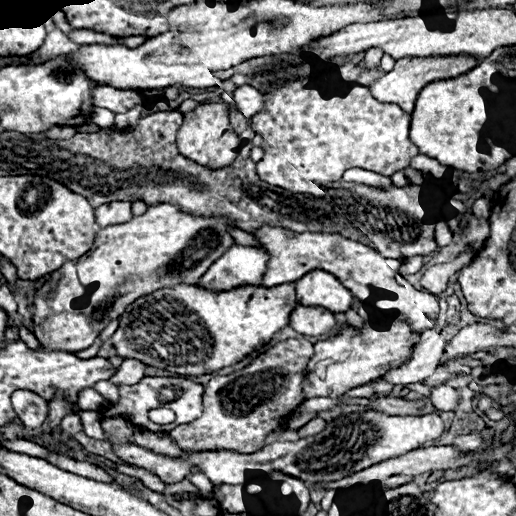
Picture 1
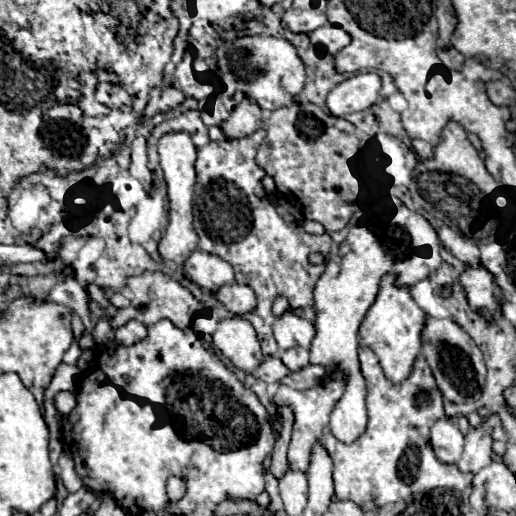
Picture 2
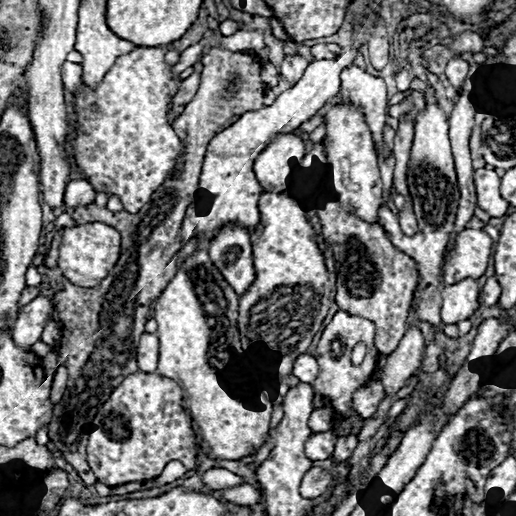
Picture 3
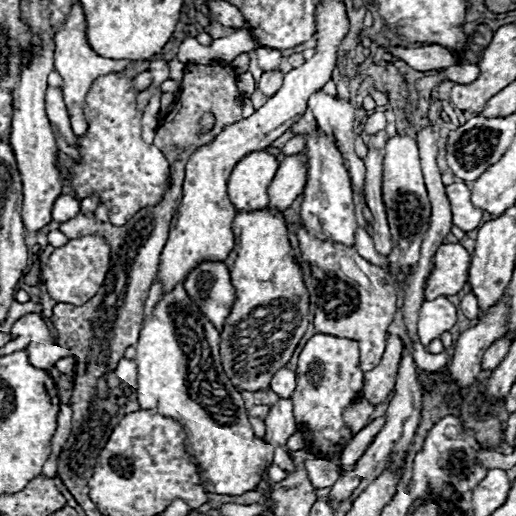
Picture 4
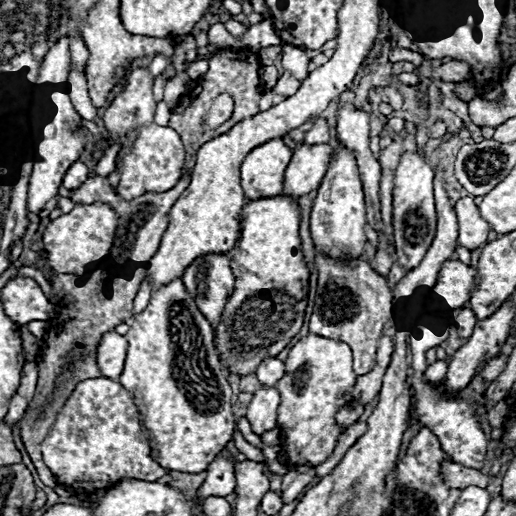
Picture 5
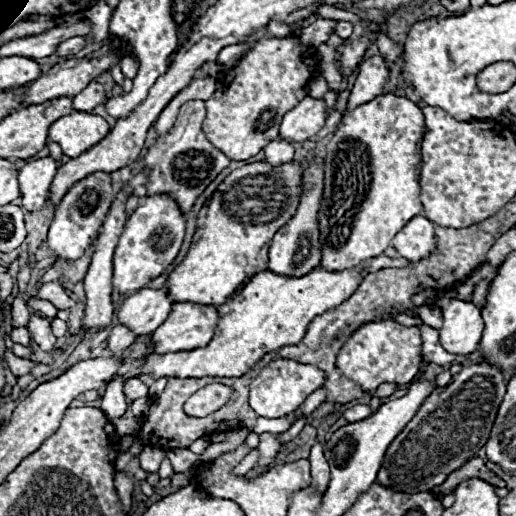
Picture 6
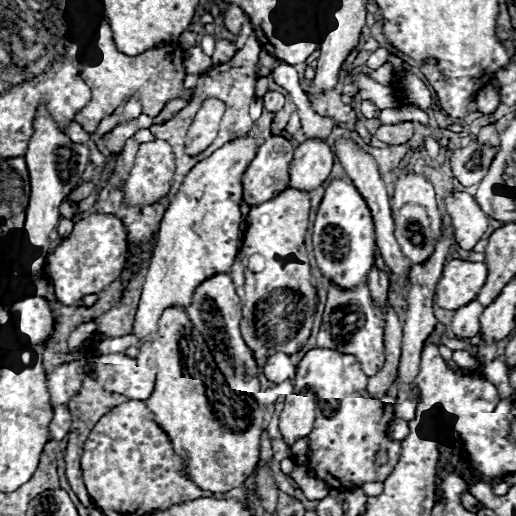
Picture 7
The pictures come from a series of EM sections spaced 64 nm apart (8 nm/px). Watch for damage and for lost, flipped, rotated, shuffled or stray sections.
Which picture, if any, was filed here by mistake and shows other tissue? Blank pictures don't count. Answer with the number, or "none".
2

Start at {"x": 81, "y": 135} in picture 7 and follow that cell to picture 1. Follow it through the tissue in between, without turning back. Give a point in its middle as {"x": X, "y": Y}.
{"x": 373, "y": 56}

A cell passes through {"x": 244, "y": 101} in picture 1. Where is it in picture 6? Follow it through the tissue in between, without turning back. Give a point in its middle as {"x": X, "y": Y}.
{"x": 353, "y": 413}

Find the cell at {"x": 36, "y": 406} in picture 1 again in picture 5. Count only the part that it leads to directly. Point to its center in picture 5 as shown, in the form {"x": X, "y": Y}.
{"x": 272, "y": 504}

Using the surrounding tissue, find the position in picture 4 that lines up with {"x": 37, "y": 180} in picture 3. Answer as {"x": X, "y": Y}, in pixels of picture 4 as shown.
{"x": 20, "y": 200}

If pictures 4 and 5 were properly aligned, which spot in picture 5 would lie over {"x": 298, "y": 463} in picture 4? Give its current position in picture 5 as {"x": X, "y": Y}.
{"x": 254, "y": 448}

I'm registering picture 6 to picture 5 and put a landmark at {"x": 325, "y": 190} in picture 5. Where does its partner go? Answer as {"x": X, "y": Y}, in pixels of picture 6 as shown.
{"x": 147, "y": 281}

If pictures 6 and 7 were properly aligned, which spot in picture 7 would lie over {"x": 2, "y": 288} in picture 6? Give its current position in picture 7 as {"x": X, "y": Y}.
{"x": 439, "y": 111}

